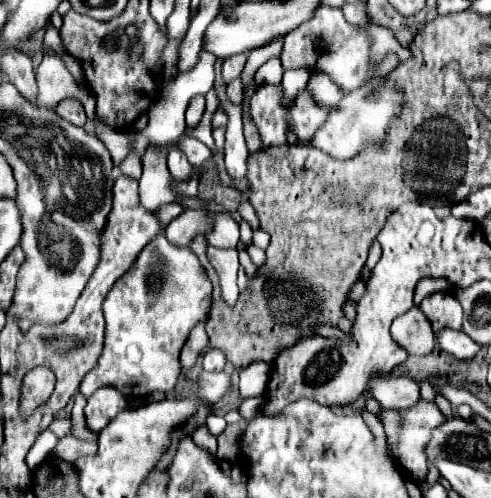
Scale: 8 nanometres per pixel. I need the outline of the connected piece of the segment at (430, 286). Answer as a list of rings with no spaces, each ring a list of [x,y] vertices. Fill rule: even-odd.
[[[425,277],[416,285],[414,291],[414,303],[415,305],[419,305],[419,303],[421,303],[421,299],[425,299],[429,293],[433,295],[433,293],[437,293],[438,291],[447,291],[452,287],[452,284],[445,278]]]

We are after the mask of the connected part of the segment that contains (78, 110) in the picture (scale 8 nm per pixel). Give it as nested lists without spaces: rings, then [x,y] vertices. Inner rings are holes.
[[[65,99],[65,101],[61,101],[61,103],[55,107],[55,113],[61,115],[63,119],[67,119],[69,123],[78,127],[83,126],[87,120],[81,103],[75,101],[75,99]]]

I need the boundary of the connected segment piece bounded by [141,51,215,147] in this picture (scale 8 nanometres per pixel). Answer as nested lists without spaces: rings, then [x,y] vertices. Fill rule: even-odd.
[[[201,51],[201,61],[197,63],[197,67],[191,69],[189,73],[179,73],[175,77],[175,81],[155,99],[153,107],[149,107],[149,113],[147,113],[149,123],[141,131],[141,135],[145,135],[151,143],[161,145],[161,147],[175,143],[185,131],[185,109],[187,109],[191,97],[205,95],[213,87],[213,81],[215,81],[215,57],[207,51]]]

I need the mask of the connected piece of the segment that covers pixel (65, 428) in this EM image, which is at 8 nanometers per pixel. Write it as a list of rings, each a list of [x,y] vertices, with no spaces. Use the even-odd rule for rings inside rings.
[[[71,399],[65,409],[59,411],[59,413],[54,417],[52,423],[49,425],[48,429],[55,431],[59,437],[65,437],[69,431],[71,431],[71,419],[69,419],[69,414],[71,408],[74,405],[74,400]]]

